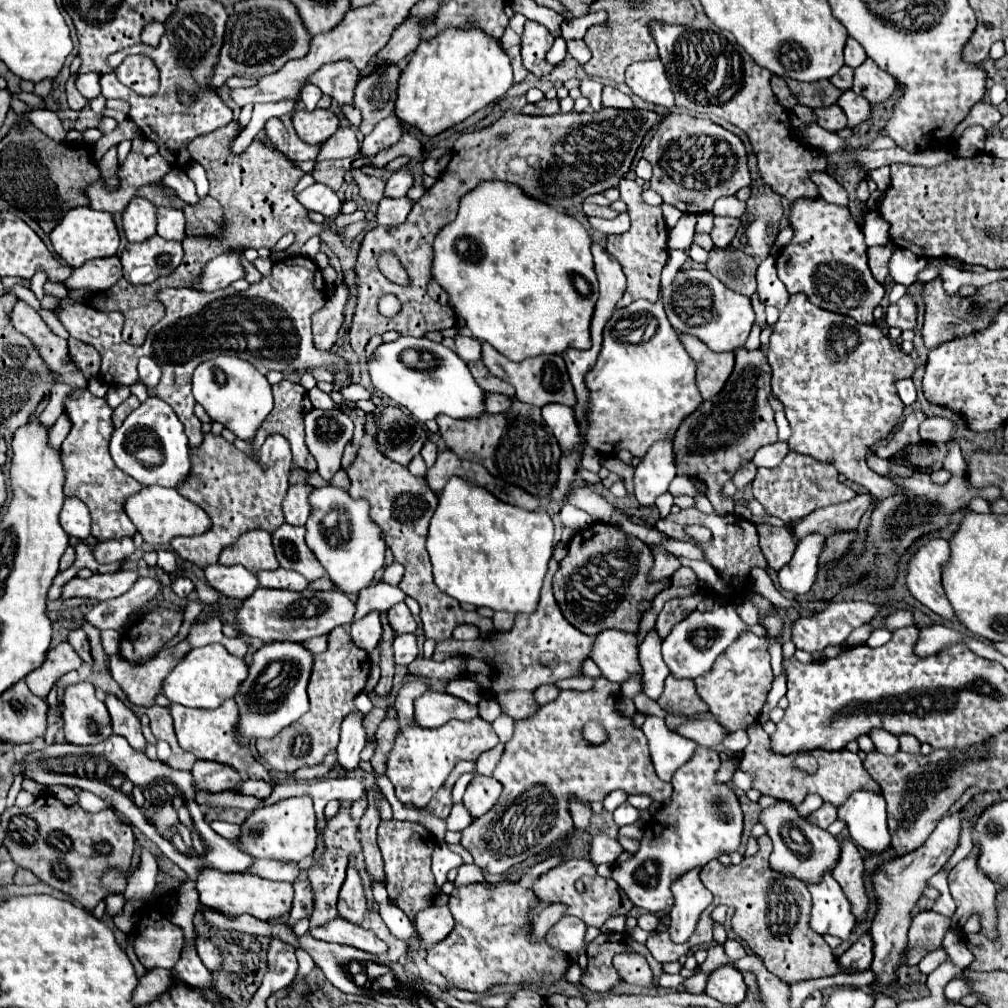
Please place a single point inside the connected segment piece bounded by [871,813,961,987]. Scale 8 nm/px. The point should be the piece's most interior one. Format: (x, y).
(899, 883)

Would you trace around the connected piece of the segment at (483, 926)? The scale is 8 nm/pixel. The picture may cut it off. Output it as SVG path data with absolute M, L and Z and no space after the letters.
M481 883L467 885L463 889L453 889L449 897L449 909L455 917L453 931L435 947L427 949L427 963L441 971L449 983L459 989L485 993L491 985L537 985L545 987L545 981L559 981L567 971L567 955L555 953L547 943L531 943L527 931L527 907L529 899L535 899L531 889L523 889L519 883L497 883L495 887L485 887Z

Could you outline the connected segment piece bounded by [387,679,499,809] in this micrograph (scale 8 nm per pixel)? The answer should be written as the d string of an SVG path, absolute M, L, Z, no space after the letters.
M411 679L397 693L395 709L399 717L399 731L387 761L387 777L395 787L397 799L403 805L413 805L419 809L427 807L427 803L433 799L433 795L439 791L447 775L457 765L457 761L477 761L481 753L493 749L499 743L499 739L495 739L495 731L491 723L479 721L479 719L473 719L473 721L451 719L439 729L415 727L413 699L423 695L425 691L427 691L427 685L421 679Z

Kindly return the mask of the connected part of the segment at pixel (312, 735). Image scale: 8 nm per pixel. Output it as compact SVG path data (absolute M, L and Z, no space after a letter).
M335 627L327 635L327 651L313 655L313 669L307 685L311 709L301 719L279 731L279 735L271 739L257 739L257 751L261 759L273 769L283 773L295 773L301 767L321 765L325 755L333 751L339 743L343 719L349 713L357 711L353 699L363 691L369 673L371 673L369 655L355 647L345 627Z

